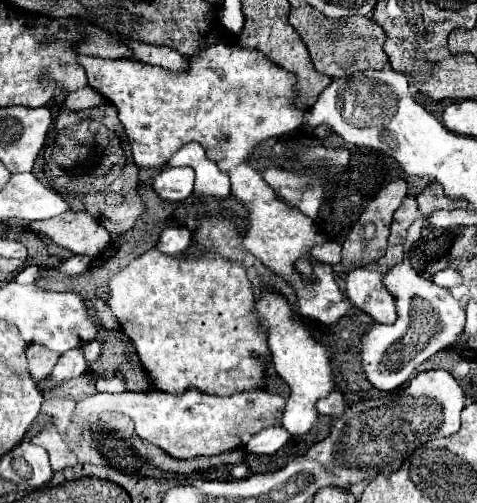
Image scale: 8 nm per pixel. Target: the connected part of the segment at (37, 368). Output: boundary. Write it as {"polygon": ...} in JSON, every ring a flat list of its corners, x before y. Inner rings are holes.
{"polygon":[[30,344,28,350,26,350,26,358,28,358,28,370,30,370,32,380,40,382,52,372,60,354,54,352,54,350,48,350,40,344]]}

